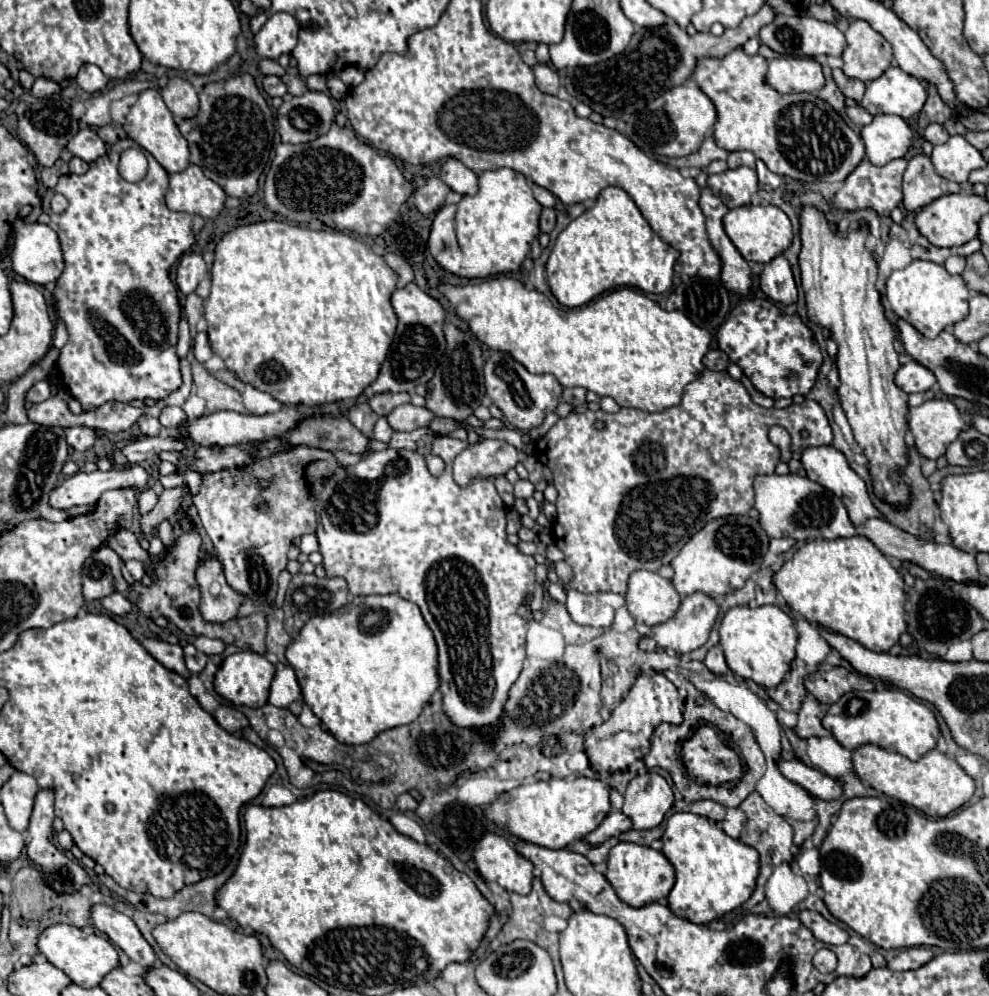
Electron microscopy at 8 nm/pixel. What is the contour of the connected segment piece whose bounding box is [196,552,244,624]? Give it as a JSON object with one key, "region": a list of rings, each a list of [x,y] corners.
{"region":[[[214,552],[206,554],[202,558],[202,564],[196,572],[200,590],[202,590],[202,602],[200,612],[204,620],[208,622],[228,622],[236,618],[238,604],[242,604],[244,596],[240,592],[234,592],[230,584],[226,584],[226,576],[222,572],[222,562]]]}

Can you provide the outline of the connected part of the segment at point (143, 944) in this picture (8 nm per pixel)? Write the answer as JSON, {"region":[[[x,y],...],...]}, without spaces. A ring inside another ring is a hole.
{"region":[[[96,904],[92,908],[92,924],[96,930],[108,934],[108,938],[144,970],[154,968],[156,954],[152,946],[144,940],[144,936],[138,932],[138,926],[130,920],[130,916],[116,912],[112,906]]]}

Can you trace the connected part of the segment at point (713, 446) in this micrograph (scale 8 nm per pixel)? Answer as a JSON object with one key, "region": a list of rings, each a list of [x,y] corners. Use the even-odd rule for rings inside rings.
{"region":[[[704,370],[698,380],[690,382],[685,388],[682,396],[682,402],[678,406],[672,406],[672,408],[666,408],[658,414],[650,414],[650,412],[642,412],[642,410],[636,410],[636,408],[620,408],[616,414],[608,414],[608,412],[570,412],[566,418],[560,418],[546,436],[542,436],[538,442],[536,442],[536,458],[542,462],[542,464],[548,464],[552,470],[554,470],[554,486],[558,490],[558,502],[556,502],[556,508],[558,508],[558,516],[556,516],[556,524],[554,524],[554,538],[556,542],[560,544],[558,548],[564,552],[566,556],[566,562],[572,566],[574,570],[574,578],[570,584],[566,584],[564,588],[570,590],[570,588],[576,588],[580,592],[586,592],[586,594],[592,594],[592,592],[616,592],[620,596],[626,594],[626,582],[628,582],[628,576],[634,572],[634,570],[652,570],[656,572],[660,566],[664,564],[670,564],[672,558],[682,550],[682,546],[686,544],[686,540],[690,540],[690,536],[694,532],[698,532],[698,528],[706,526],[710,520],[716,520],[716,518],[726,518],[726,516],[744,516],[750,512],[750,508],[754,506],[754,492],[752,492],[752,482],[754,482],[754,476],[758,474],[774,474],[774,468],[776,464],[780,462],[780,448],[774,446],[768,438],[768,430],[772,426],[782,426],[788,430],[790,438],[792,438],[792,444],[790,444],[790,450],[794,452],[796,448],[802,450],[806,446],[822,446],[822,444],[830,444],[832,442],[832,436],[830,436],[830,424],[828,424],[828,418],[826,414],[822,412],[822,406],[814,400],[804,400],[802,404],[792,404],[784,410],[778,410],[778,408],[762,408],[758,404],[752,402],[748,390],[742,386],[742,382],[734,380],[726,370],[722,372],[714,372],[714,370]],[[596,422],[602,422],[604,428],[596,428]],[[802,430],[808,430],[808,438],[804,440],[800,436]]]}

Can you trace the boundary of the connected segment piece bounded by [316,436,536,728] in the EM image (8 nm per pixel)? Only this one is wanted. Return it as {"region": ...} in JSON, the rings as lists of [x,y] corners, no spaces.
{"region":[[[452,436],[434,438],[432,454],[440,456],[446,464],[440,476],[430,474],[422,454],[392,448],[336,470],[318,496],[316,536],[326,576],[342,576],[354,596],[398,594],[420,606],[438,644],[444,712],[454,724],[472,728],[500,724],[508,690],[522,670],[528,622],[518,616],[518,608],[526,606],[528,596],[534,594],[536,562],[532,556],[524,556],[518,546],[508,544],[506,506],[492,480],[476,480],[468,488],[460,488],[452,480],[452,462],[466,448],[468,442]]]}

